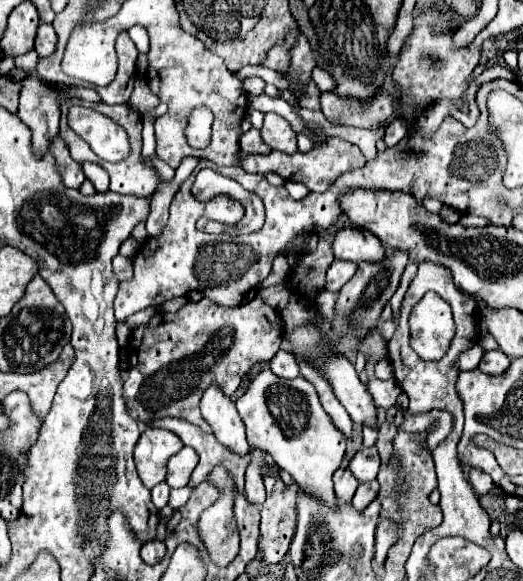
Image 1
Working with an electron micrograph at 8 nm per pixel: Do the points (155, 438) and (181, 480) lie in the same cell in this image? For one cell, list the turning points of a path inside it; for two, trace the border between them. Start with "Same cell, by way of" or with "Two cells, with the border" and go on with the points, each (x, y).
Two cells, with the border (165, 481), (168, 460), (170, 460), (170, 458), (174, 454), (177, 454), (180, 450), (182, 450), (182, 448), (185, 445)

